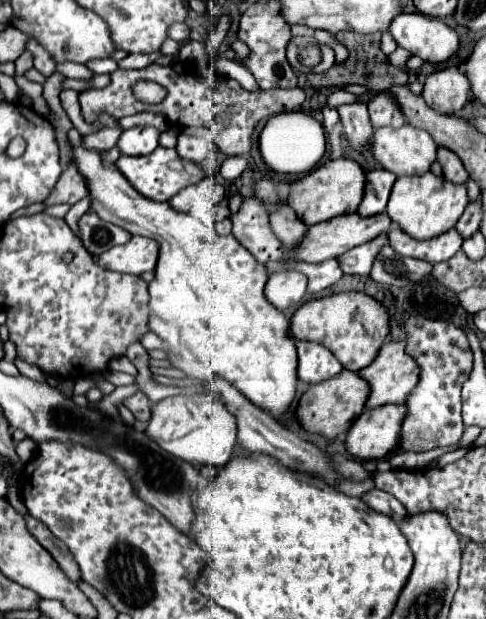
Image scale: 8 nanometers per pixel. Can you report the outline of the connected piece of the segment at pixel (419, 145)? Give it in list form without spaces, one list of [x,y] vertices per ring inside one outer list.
[[[401,126],[399,130],[375,130],[371,150],[375,160],[395,176],[417,176],[429,172],[437,160],[437,144],[425,130]]]

